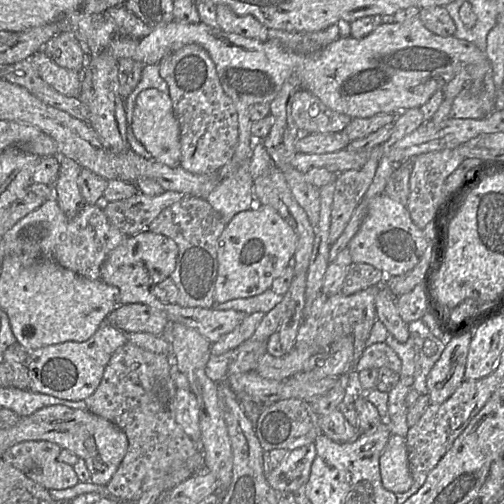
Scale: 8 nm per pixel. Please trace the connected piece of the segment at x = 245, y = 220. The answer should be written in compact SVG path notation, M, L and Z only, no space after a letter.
M257 204L257 207L236 214L226 223L217 243L218 270L214 291L215 303L248 298L269 290L273 281L288 267L295 254L297 243L298 237L294 228L271 206Z

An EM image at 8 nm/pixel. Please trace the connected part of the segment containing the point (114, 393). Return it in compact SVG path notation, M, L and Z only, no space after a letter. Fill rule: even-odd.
M131 343L125 344L117 349L117 351L112 355L108 365L105 368L104 375L99 386L92 395L85 399L87 411L104 419L107 419L118 426L125 432L128 439L127 452L117 471L106 485L106 488L113 499L135 502L146 490L151 488L154 483L165 474L171 464L175 461L185 461L189 468L193 468L193 471L205 470L205 458L202 448L199 446L199 444L194 442L189 435L187 435L187 433L176 422L175 419L177 407L177 385L171 374L171 366L172 360L170 360L169 356L166 354L154 353Z

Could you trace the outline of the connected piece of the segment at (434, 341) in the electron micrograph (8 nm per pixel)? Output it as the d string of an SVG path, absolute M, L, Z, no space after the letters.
M418 319L408 323L409 338L405 343L399 342L391 334L385 340L385 343L391 347L401 360L400 375L404 378L413 376L411 390L416 390L420 395L428 394L427 376L434 364L440 358L446 344L432 334L429 327L422 319Z

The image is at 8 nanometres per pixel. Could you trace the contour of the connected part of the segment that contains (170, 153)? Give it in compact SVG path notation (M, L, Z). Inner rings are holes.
M156 89L141 91L135 100L129 130L150 154L150 159L169 167L179 166L181 158L180 127L168 93Z

